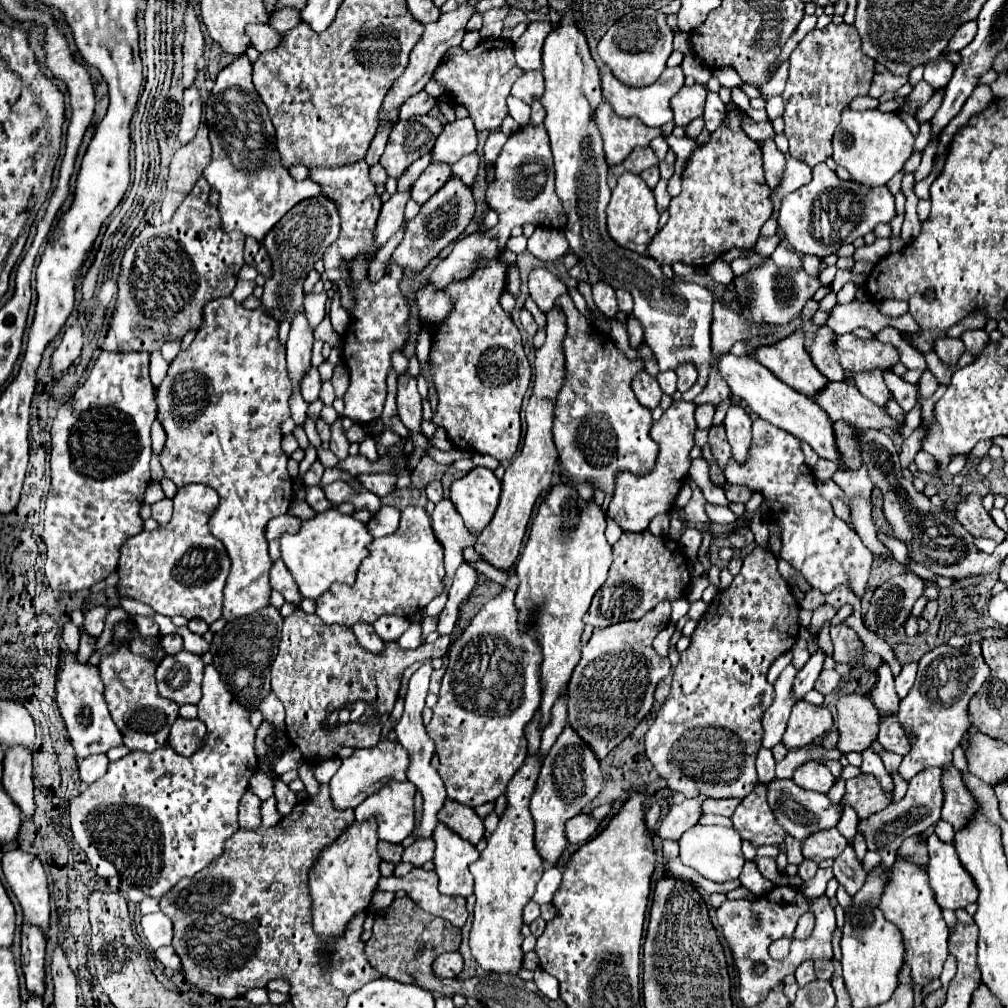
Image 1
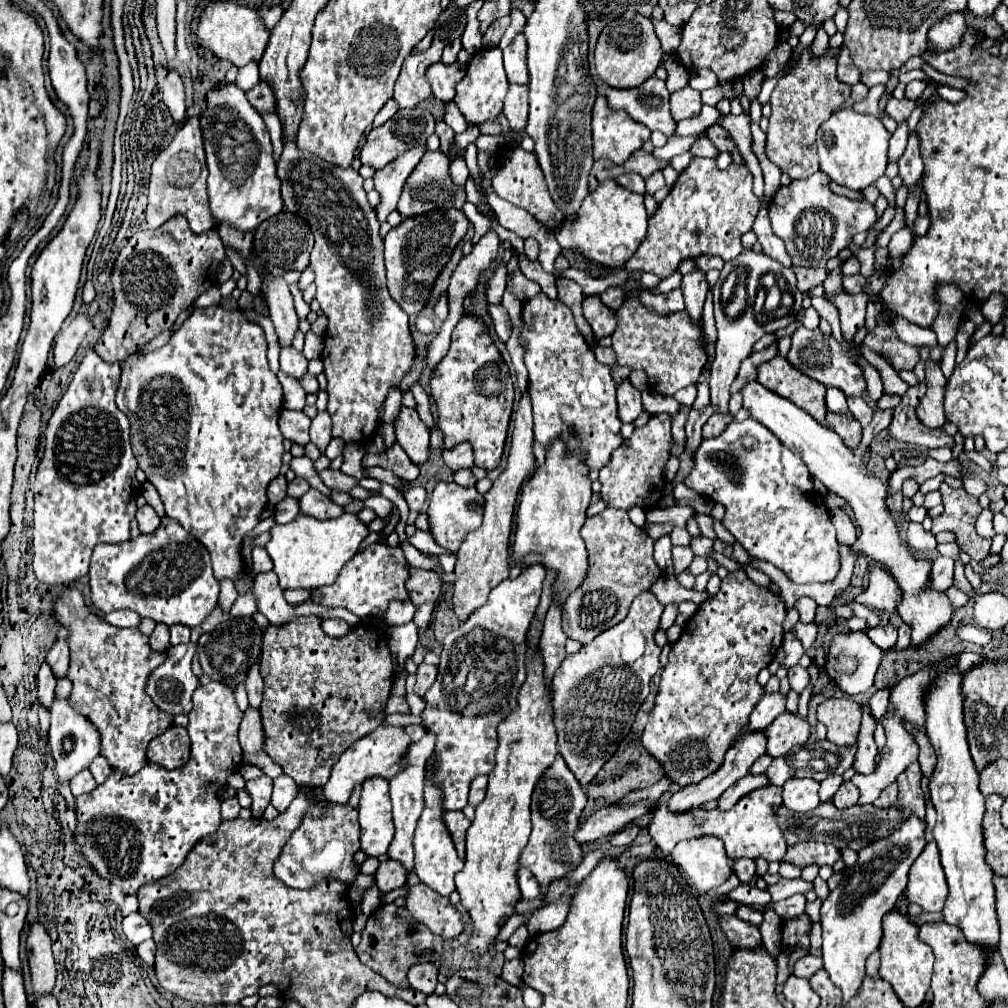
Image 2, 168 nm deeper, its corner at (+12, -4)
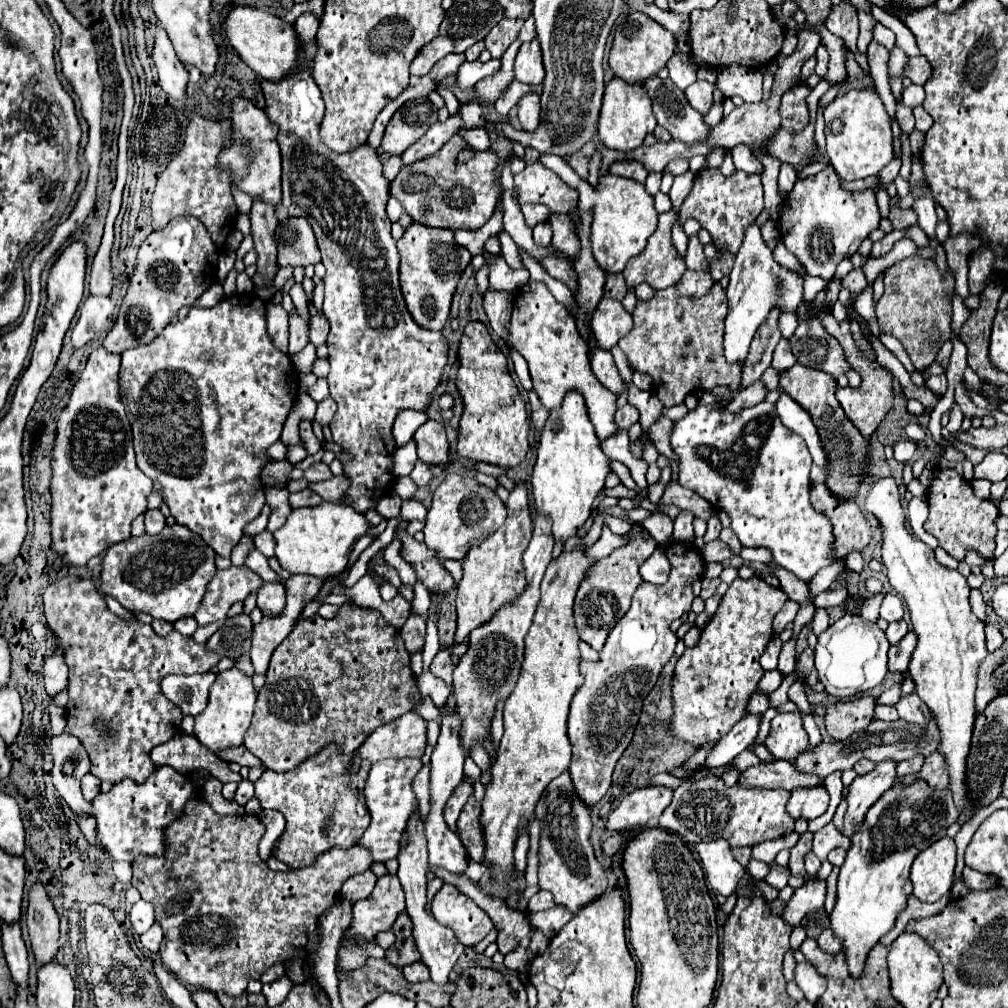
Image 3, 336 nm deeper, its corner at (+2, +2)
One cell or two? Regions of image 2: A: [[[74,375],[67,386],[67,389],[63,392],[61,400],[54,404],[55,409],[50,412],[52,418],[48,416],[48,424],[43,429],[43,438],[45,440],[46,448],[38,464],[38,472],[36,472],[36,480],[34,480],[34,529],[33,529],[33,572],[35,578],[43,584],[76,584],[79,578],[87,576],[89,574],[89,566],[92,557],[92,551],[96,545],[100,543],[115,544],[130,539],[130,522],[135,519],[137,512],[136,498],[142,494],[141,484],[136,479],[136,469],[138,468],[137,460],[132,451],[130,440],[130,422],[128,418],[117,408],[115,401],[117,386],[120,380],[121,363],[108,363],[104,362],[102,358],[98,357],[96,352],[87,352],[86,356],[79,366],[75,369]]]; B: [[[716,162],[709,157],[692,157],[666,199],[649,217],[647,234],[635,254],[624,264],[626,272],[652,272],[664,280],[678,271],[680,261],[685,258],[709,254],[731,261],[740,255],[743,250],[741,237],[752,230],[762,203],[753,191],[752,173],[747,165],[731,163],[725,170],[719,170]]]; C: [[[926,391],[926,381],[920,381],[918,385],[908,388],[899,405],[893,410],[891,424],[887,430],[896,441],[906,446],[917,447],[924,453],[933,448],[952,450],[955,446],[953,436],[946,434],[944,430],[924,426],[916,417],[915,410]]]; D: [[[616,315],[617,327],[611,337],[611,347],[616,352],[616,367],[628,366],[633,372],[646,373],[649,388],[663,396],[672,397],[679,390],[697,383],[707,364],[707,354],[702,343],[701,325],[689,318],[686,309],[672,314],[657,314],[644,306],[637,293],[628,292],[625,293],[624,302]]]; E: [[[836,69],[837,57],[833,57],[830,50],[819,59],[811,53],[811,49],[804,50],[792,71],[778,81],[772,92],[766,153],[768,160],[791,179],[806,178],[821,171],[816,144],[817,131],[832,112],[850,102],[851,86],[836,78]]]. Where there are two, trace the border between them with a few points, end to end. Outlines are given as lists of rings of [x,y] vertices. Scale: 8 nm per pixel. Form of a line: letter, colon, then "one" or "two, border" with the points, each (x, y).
A: one
B: one
C: one
D: one
E: one

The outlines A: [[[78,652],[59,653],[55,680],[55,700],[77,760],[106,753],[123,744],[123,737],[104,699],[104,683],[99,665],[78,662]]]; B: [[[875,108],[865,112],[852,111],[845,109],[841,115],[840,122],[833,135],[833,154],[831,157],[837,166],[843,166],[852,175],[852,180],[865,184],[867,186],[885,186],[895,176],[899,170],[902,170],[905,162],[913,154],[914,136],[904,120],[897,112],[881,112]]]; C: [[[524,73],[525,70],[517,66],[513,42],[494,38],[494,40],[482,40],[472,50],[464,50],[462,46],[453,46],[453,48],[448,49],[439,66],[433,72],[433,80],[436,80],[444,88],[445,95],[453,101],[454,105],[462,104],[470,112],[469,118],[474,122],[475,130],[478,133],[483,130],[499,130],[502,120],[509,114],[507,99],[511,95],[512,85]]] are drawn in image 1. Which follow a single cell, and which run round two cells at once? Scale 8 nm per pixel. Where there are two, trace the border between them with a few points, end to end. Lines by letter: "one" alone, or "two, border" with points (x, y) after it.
A: one
B: one
C: one

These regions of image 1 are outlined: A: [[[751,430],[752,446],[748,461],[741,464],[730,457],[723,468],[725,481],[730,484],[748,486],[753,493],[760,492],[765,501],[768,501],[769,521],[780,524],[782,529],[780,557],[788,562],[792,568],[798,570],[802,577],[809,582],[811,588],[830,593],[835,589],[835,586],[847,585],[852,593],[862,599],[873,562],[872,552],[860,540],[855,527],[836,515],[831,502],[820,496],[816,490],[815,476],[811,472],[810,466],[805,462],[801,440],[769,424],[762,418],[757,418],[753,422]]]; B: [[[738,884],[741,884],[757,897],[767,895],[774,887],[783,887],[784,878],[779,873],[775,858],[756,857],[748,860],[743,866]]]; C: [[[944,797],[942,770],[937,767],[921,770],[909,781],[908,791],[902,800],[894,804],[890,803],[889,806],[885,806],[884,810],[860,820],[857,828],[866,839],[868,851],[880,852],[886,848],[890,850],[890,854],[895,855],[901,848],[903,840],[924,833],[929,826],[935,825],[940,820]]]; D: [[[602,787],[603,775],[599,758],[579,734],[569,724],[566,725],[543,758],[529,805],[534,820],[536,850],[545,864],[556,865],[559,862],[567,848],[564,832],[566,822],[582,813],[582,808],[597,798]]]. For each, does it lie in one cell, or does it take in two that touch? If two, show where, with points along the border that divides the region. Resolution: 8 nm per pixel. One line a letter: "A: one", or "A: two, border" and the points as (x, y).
A: one
B: two, border (755, 860), (757, 869), (775, 886)
C: one
D: one

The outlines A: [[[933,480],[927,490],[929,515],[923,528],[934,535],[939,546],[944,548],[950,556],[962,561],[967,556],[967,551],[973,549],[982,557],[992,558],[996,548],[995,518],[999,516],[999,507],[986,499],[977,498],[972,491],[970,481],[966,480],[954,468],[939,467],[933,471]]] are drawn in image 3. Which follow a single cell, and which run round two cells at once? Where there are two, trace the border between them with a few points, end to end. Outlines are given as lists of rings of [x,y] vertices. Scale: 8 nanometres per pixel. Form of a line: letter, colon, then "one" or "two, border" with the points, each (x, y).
A: one

